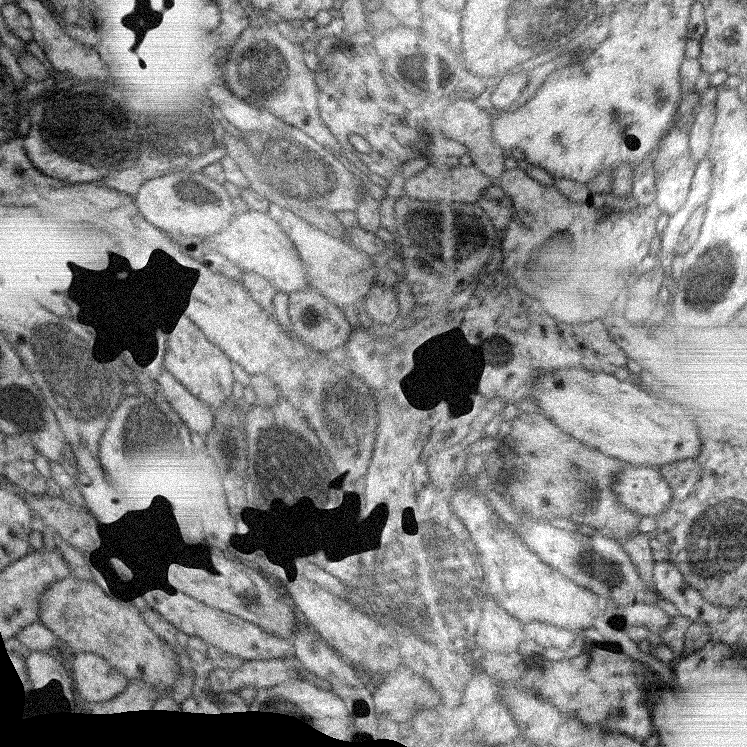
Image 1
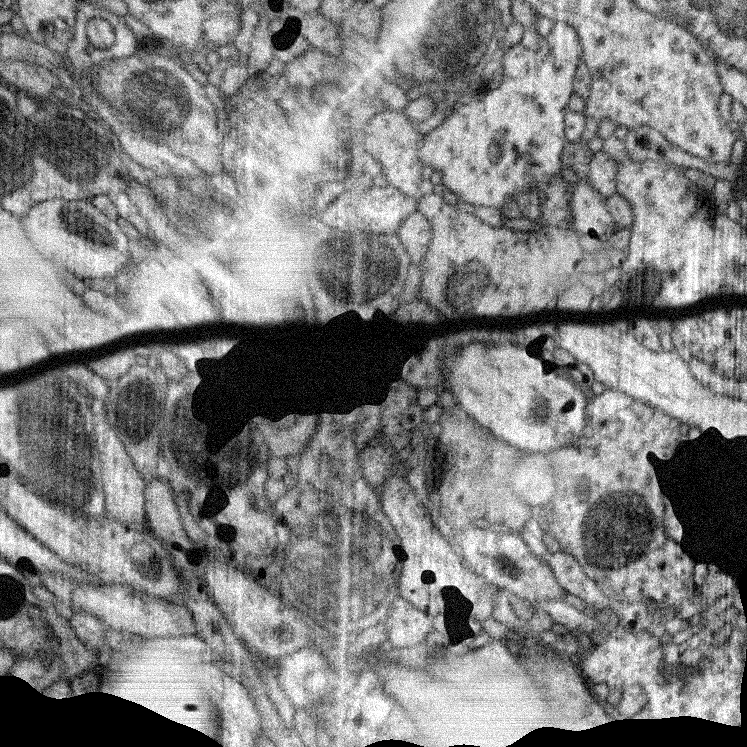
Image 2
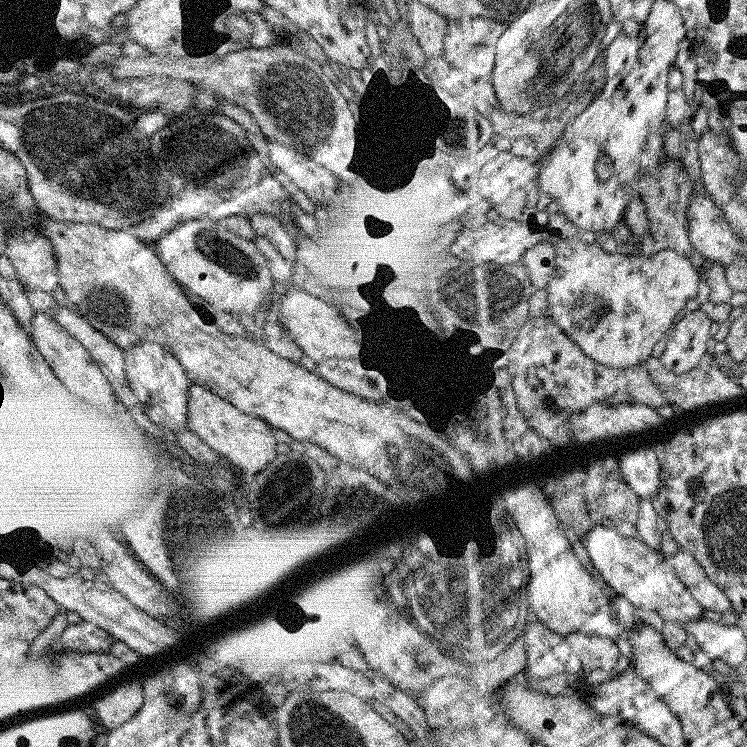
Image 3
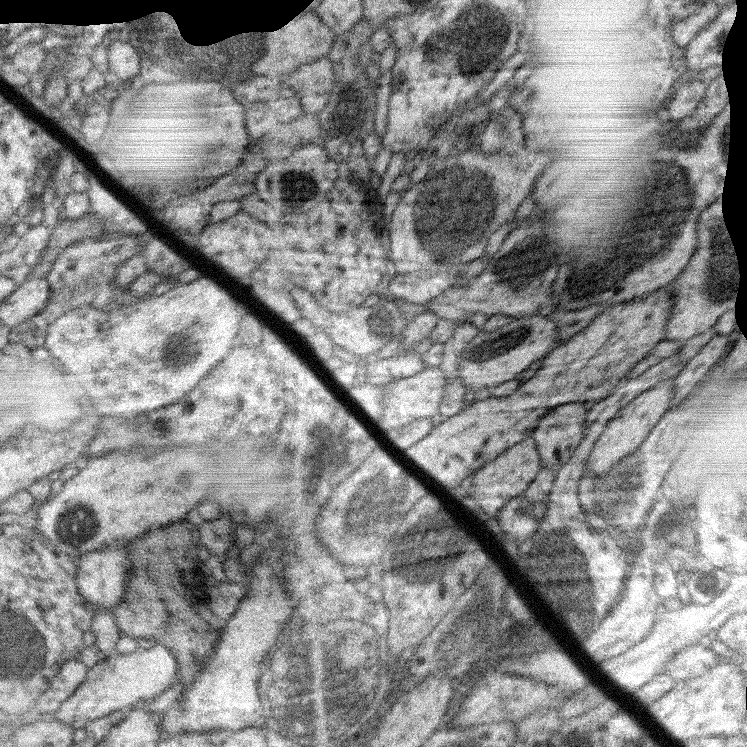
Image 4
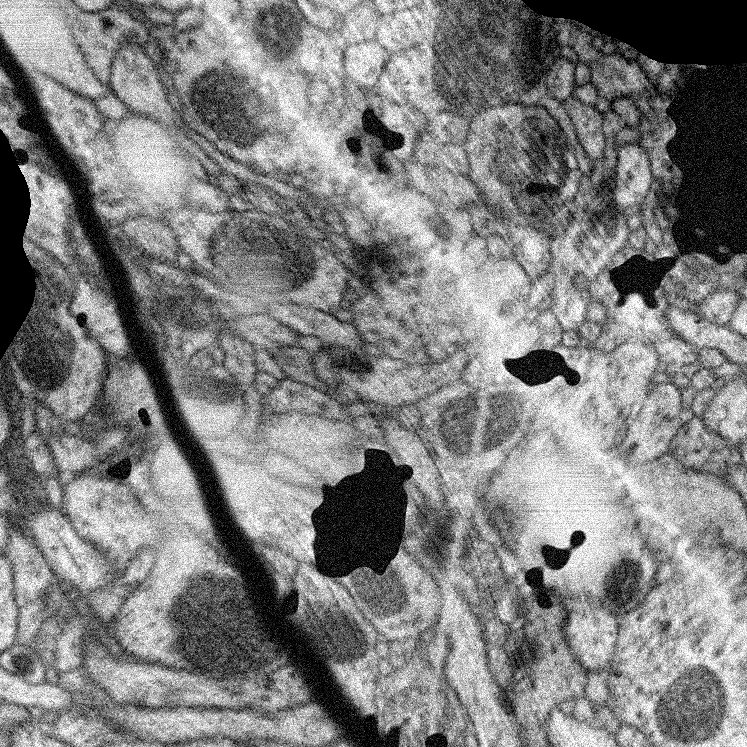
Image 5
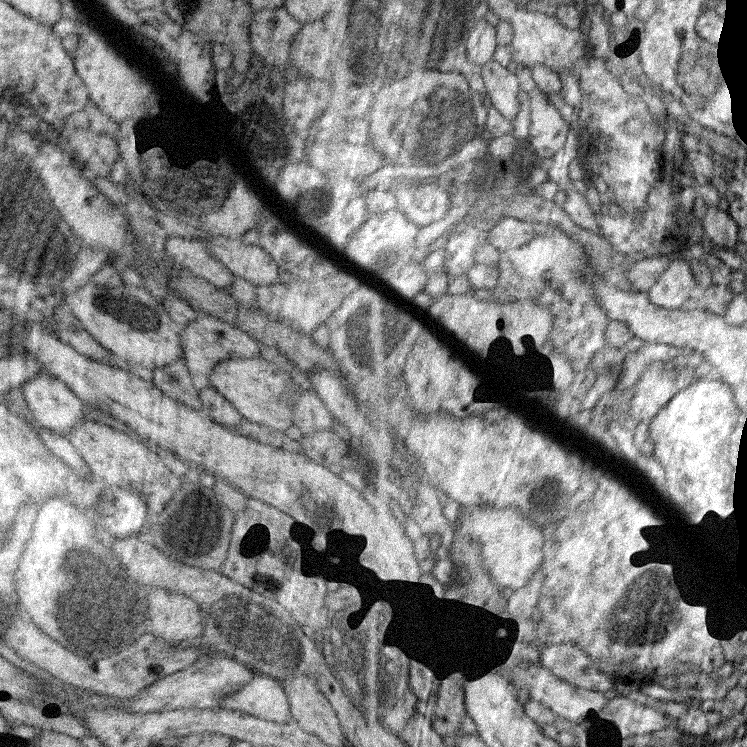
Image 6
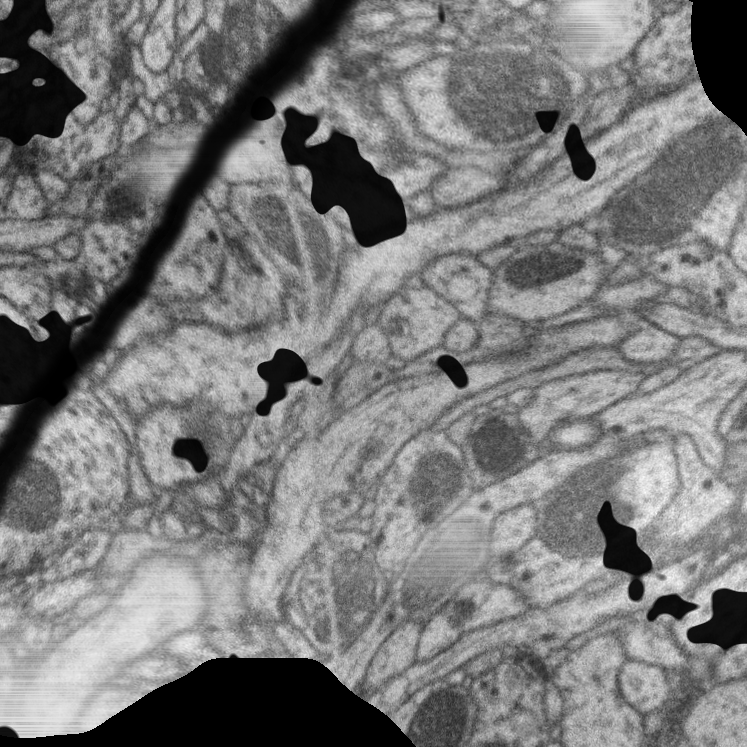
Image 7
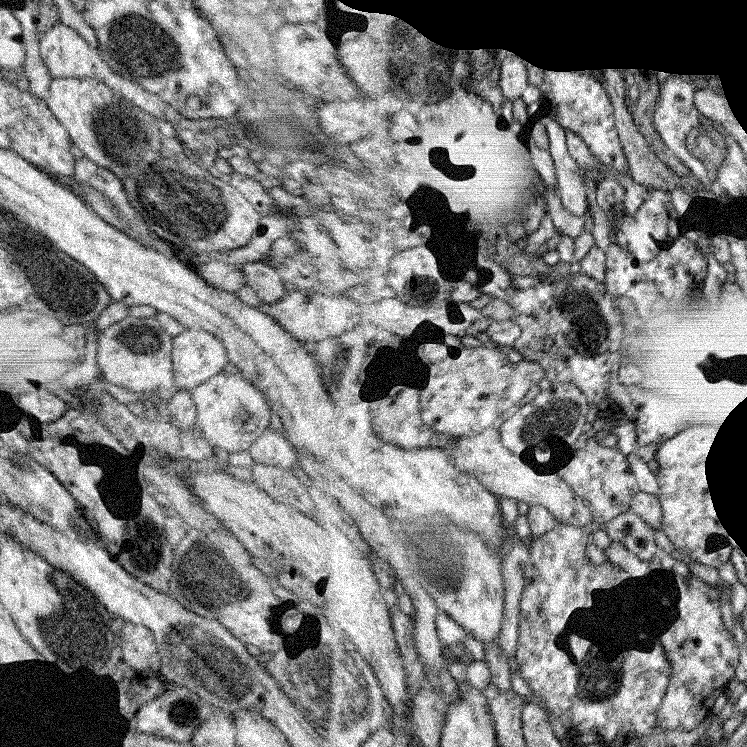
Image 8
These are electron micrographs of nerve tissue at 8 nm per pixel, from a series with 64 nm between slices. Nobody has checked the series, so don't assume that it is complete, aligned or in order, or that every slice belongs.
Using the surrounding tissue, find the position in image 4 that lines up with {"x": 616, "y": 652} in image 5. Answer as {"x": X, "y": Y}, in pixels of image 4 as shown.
{"x": 84, "y": 586}

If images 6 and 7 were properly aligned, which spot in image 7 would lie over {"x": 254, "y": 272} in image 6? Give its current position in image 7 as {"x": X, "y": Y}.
{"x": 416, "y": 182}

